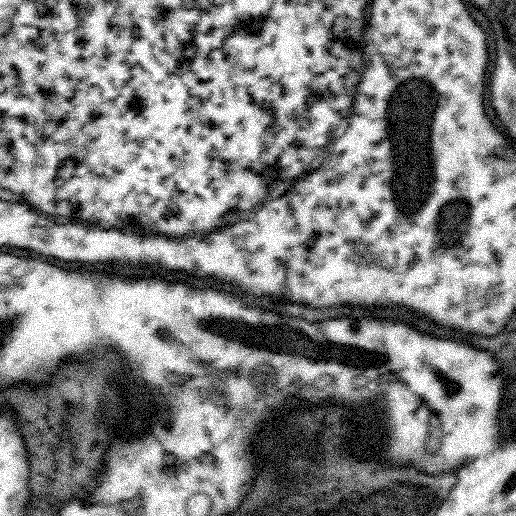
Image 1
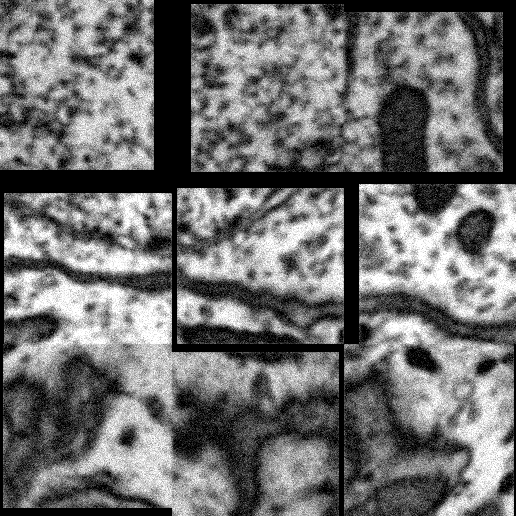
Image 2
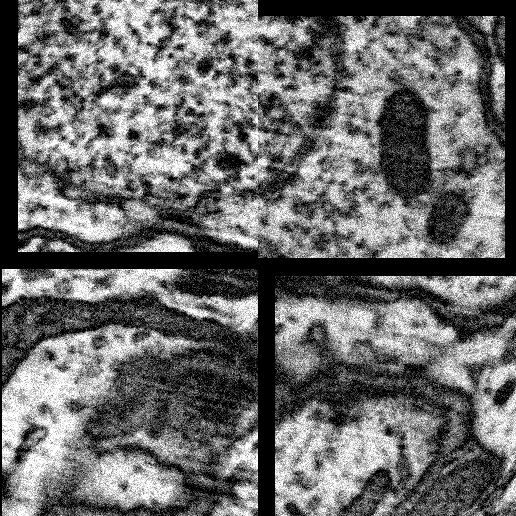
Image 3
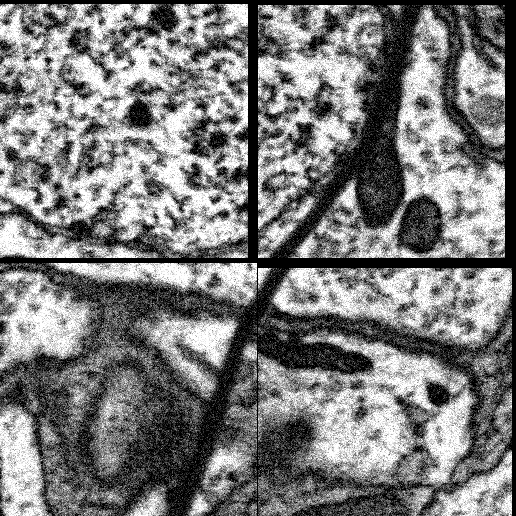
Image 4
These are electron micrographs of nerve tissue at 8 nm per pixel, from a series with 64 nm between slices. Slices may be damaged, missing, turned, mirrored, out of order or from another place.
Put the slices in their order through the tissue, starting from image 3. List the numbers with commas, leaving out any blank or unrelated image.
3, 2, 1, 4

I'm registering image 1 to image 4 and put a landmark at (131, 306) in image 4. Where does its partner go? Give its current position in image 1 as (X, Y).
(114, 294)

